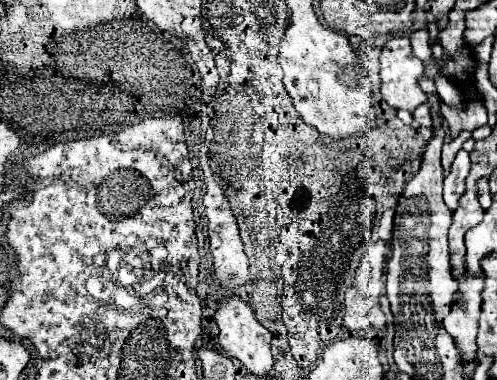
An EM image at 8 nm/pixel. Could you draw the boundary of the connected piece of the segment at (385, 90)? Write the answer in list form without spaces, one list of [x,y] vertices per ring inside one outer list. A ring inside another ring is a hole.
[[[407,36],[387,40],[381,54],[381,94],[391,108],[413,112],[427,102],[425,92],[419,88],[423,62],[411,54]]]

